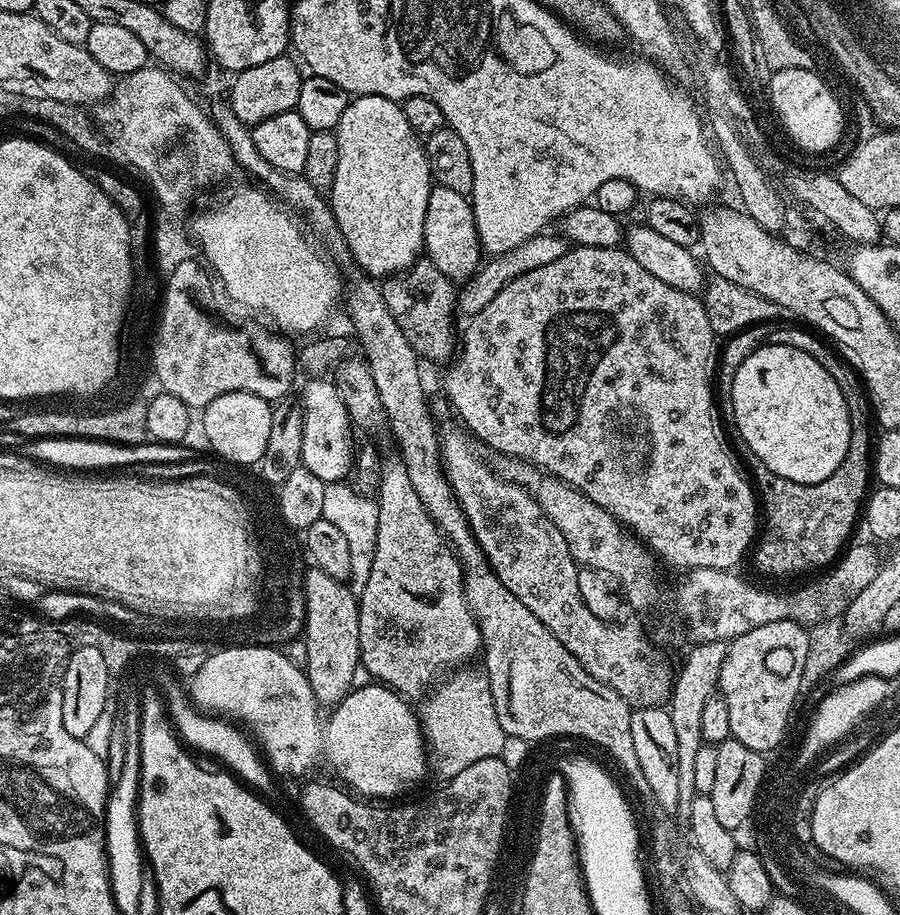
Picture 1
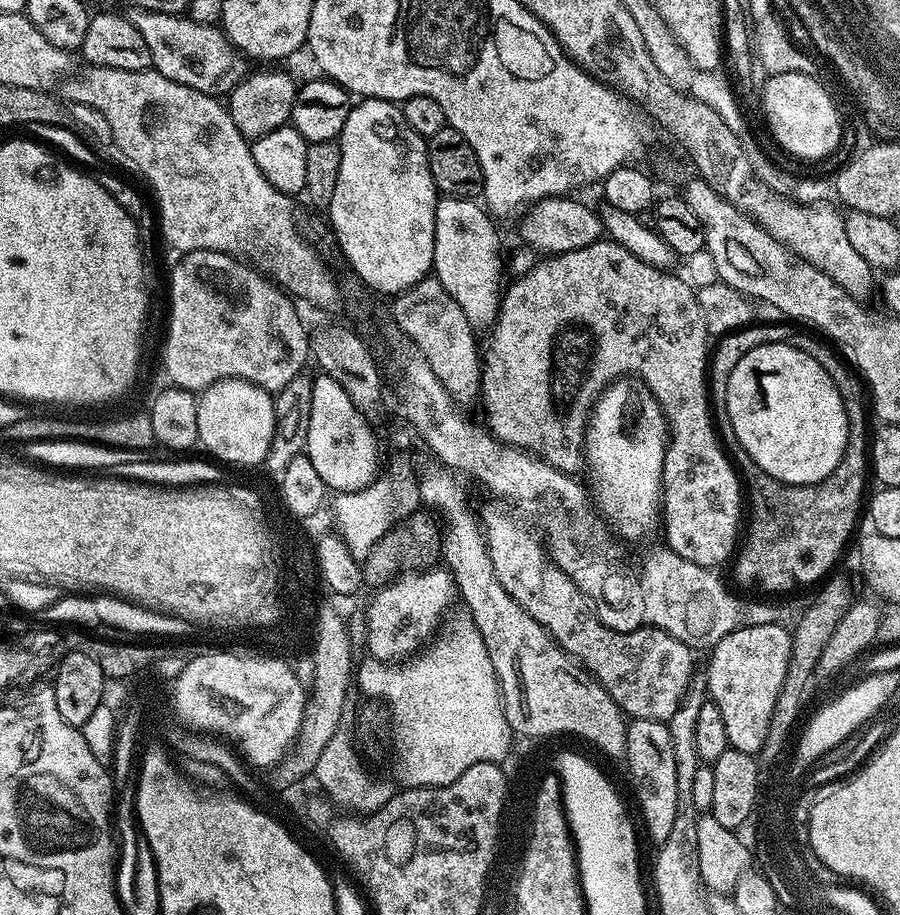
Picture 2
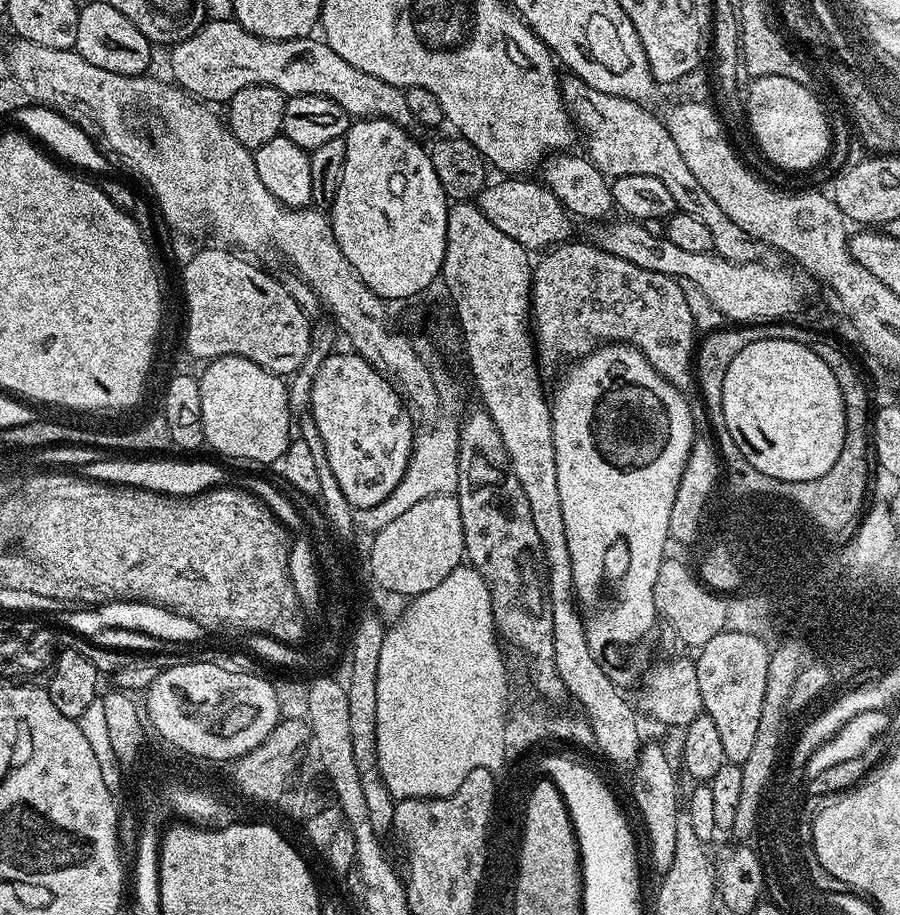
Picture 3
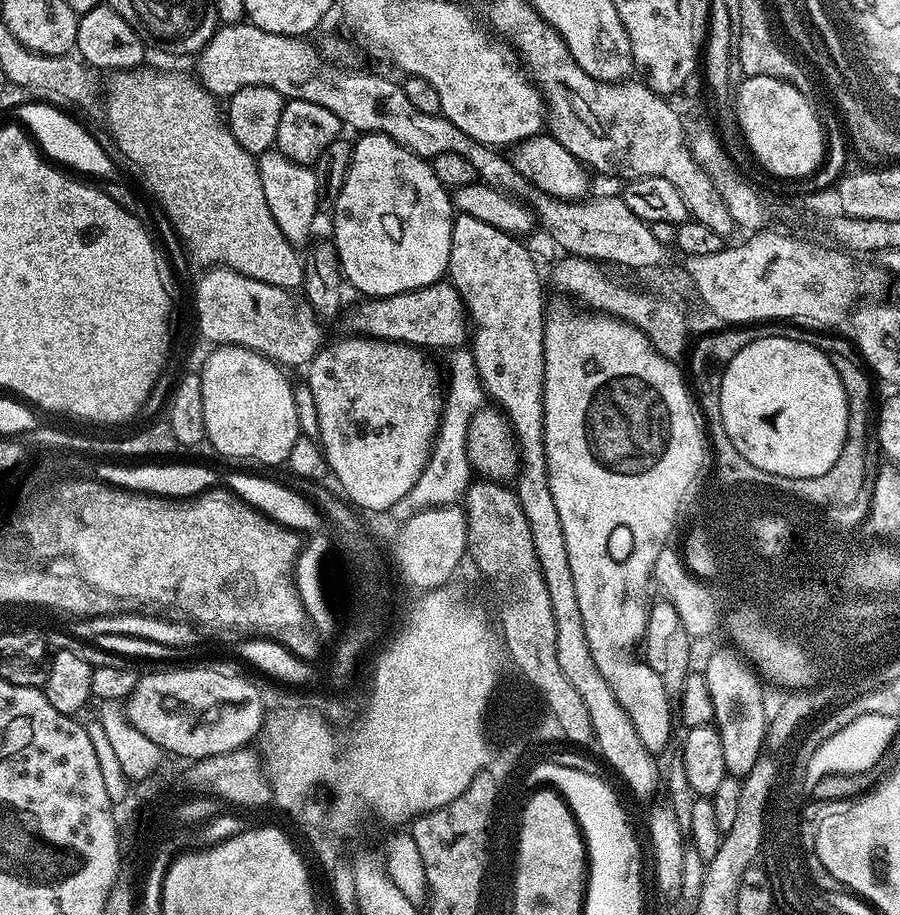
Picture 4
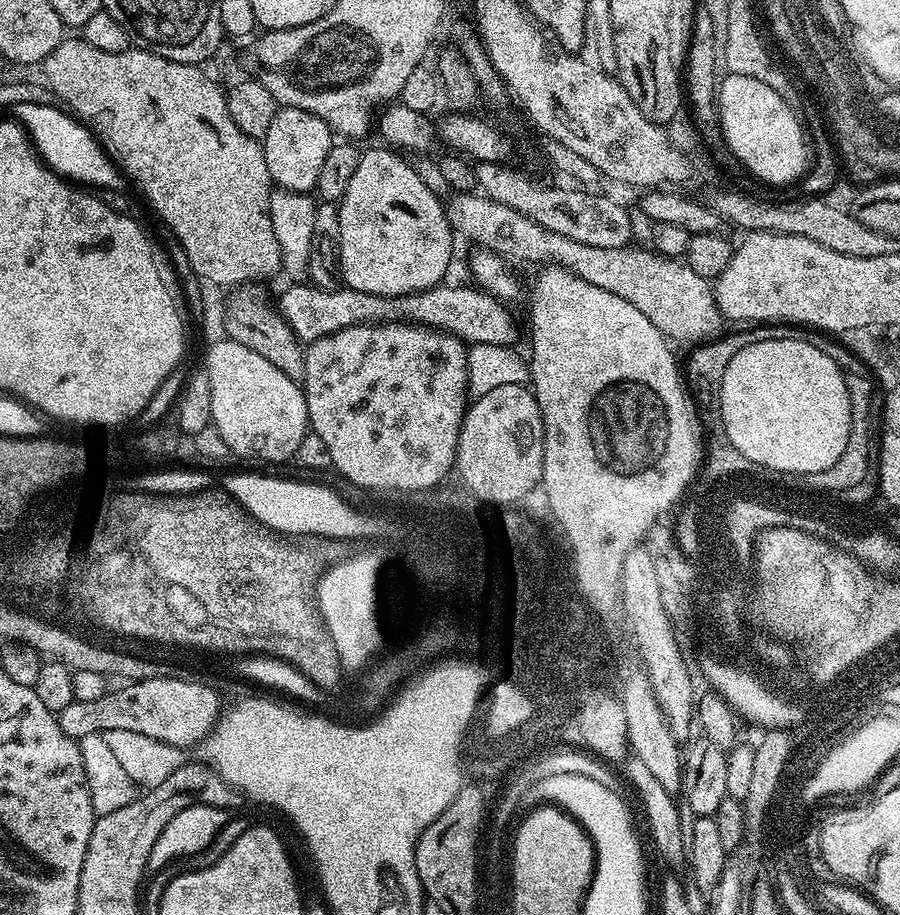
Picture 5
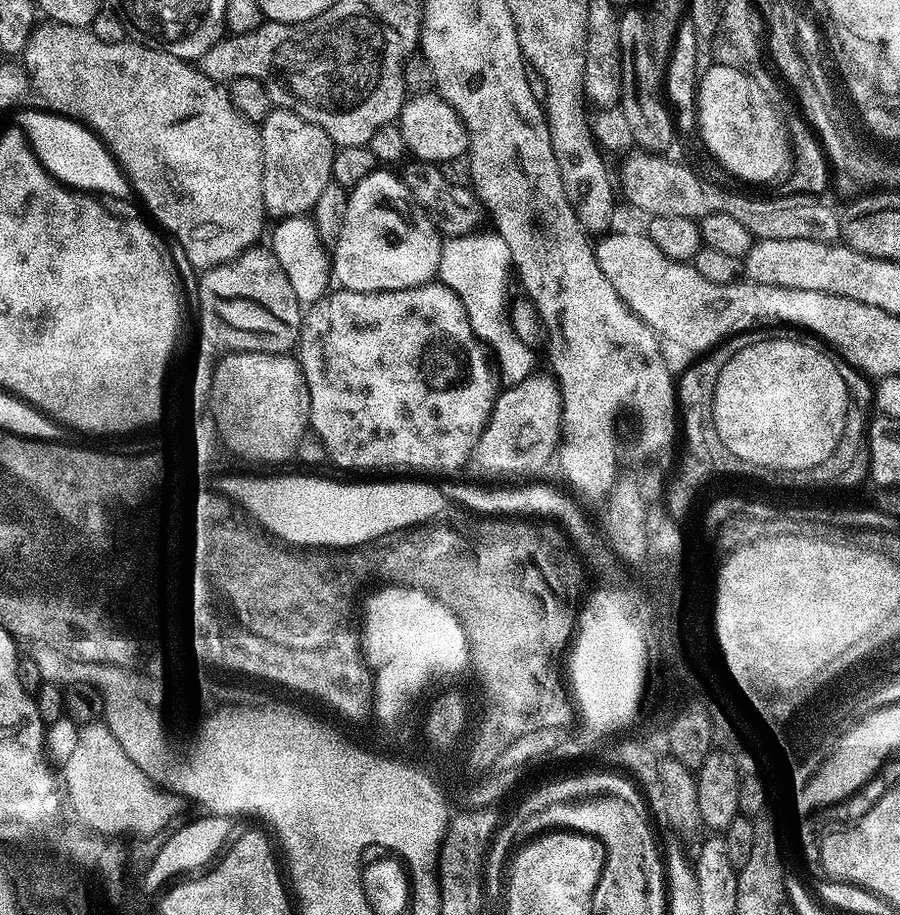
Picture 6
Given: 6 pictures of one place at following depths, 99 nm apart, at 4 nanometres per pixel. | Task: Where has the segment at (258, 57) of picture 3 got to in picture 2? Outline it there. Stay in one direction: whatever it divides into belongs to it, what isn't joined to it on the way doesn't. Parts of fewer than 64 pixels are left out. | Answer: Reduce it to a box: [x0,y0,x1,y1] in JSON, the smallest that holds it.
[127,6,249,98]

